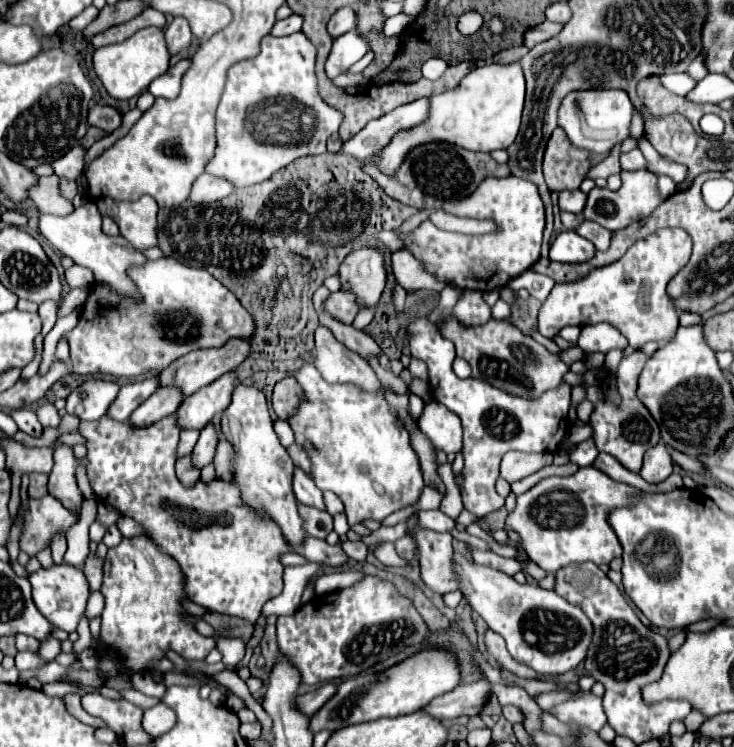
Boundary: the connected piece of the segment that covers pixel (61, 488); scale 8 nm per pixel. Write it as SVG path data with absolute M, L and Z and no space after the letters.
M58 446L54 450L54 468L48 480L48 494L56 496L64 504L64 508L68 508L76 518L80 518L82 494L74 478L76 466L78 466L78 460L74 458L72 448Z

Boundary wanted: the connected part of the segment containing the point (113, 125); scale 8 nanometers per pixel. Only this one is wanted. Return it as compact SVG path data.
M96 104L96 106L90 108L88 122L90 122L92 126L102 128L104 132L114 132L114 130L118 130L118 128L122 126L122 116L120 116L118 110L114 110L114 108L110 108L110 106L100 106L100 104Z

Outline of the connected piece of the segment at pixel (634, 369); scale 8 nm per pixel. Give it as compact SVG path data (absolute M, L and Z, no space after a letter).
M634 350L632 354L624 356L622 362L618 364L616 372L606 372L608 378L616 376L616 392L620 402L614 404L612 400L604 398L602 402L598 402L594 406L594 412L590 416L590 426L592 426L592 438L596 442L596 448L600 452L612 454L624 468L628 468L630 472L640 472L642 468L642 456L648 448L656 446L660 442L660 430L656 420L652 418L652 414L648 412L648 408L644 408L644 404L640 402L640 398L636 396L636 388L638 388L638 376L644 368L644 364L648 362L650 356L646 356L642 350Z

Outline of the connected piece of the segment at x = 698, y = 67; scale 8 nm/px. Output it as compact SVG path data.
M699 55L691 62L690 67L686 71L696 81L702 80L708 74L703 60L703 57Z

